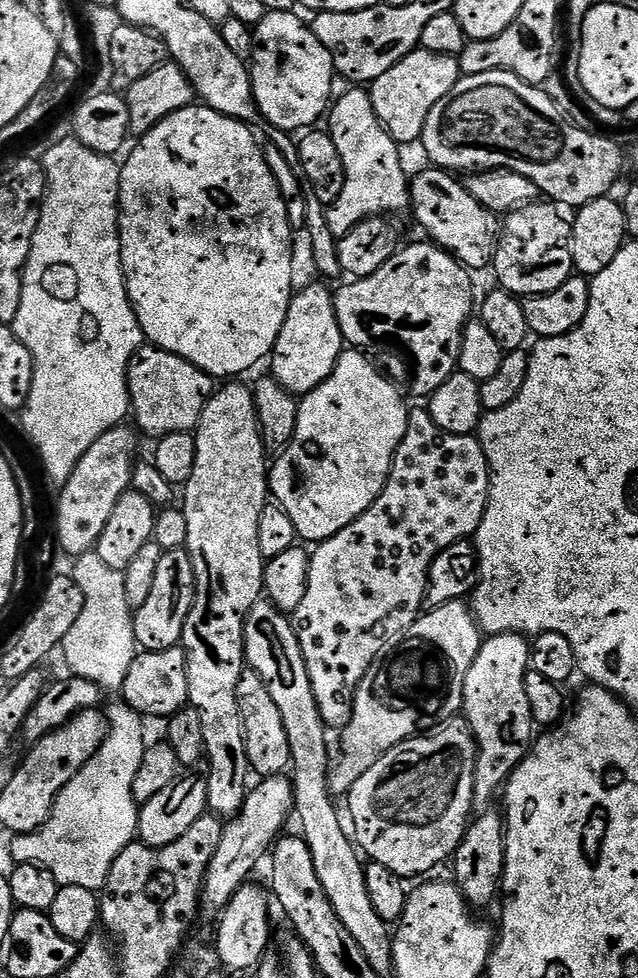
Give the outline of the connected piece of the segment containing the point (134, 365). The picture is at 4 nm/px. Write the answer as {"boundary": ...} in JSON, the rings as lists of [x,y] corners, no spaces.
{"boundary":[[[155,346],[139,348],[128,367],[128,402],[131,415],[136,416],[135,427],[141,433],[159,438],[175,432],[192,432],[196,421],[202,418],[202,410],[206,410],[206,402],[212,397],[214,391],[213,377],[202,371],[198,366],[186,362],[178,354],[170,354],[166,350]]]}

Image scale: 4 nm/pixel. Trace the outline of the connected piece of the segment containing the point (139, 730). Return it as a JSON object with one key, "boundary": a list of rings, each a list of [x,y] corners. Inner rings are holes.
{"boundary":[[[123,702],[109,706],[106,720],[100,749],[66,782],[54,802],[52,817],[38,831],[17,835],[12,844],[16,864],[37,864],[50,870],[61,886],[86,886],[91,892],[103,889],[114,858],[134,843],[140,826],[132,787],[144,757],[146,720]]]}

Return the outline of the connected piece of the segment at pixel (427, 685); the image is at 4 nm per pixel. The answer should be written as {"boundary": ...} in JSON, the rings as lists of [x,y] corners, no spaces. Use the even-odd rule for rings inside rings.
{"boundary":[[[464,600],[421,614],[391,655],[371,668],[356,687],[352,718],[339,733],[340,753],[335,753],[328,769],[329,793],[346,794],[391,748],[455,721],[464,707],[466,674],[481,643],[480,625]]]}

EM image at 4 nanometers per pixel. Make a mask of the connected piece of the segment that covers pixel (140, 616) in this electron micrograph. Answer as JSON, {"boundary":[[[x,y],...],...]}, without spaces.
{"boundary":[[[187,547],[164,551],[162,562],[158,562],[158,571],[154,573],[154,586],[145,604],[134,612],[132,625],[137,645],[146,652],[161,652],[177,647],[183,641],[184,627],[195,597],[194,566]]]}

